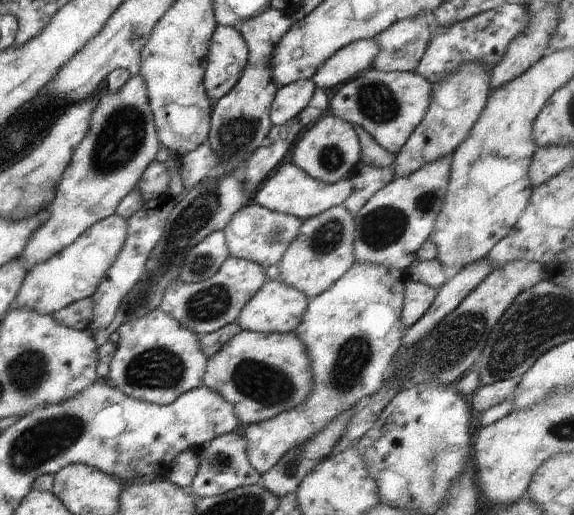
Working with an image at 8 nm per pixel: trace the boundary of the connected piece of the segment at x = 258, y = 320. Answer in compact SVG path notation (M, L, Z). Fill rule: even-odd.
M268 279L254 297L245 305L236 323L249 332L287 334L294 332L301 324L309 304L308 298L295 287L290 287L281 279Z

